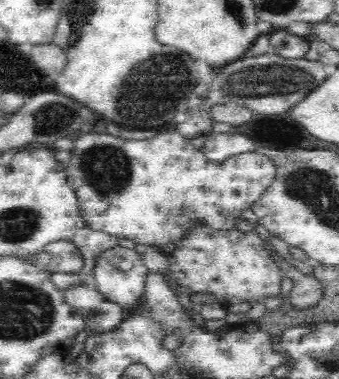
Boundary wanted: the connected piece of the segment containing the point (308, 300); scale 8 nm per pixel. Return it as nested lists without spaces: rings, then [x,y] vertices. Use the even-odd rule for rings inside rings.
[[[279,260],[277,265],[287,270],[286,277],[293,281],[293,289],[288,295],[289,307],[299,312],[315,308],[322,298],[322,287],[315,277],[305,275],[299,270],[293,270],[287,266],[283,260]]]

